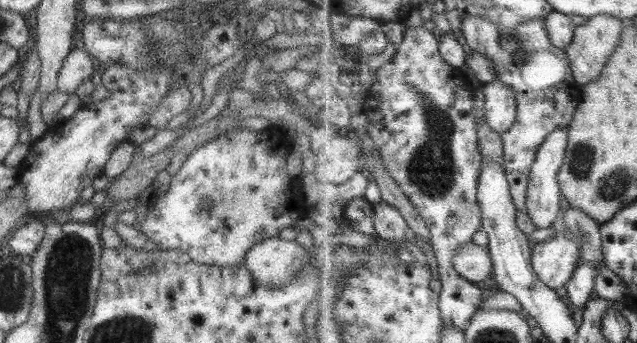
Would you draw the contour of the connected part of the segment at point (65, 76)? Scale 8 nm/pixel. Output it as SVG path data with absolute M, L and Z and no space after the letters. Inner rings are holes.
M81 46L75 47L61 62L55 80L56 91L74 93L77 86L96 68L95 60Z

